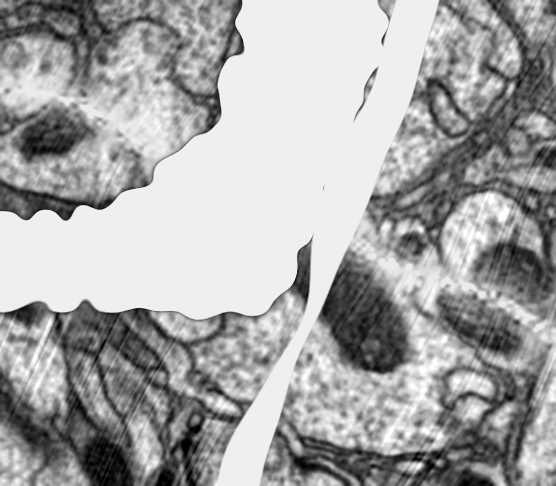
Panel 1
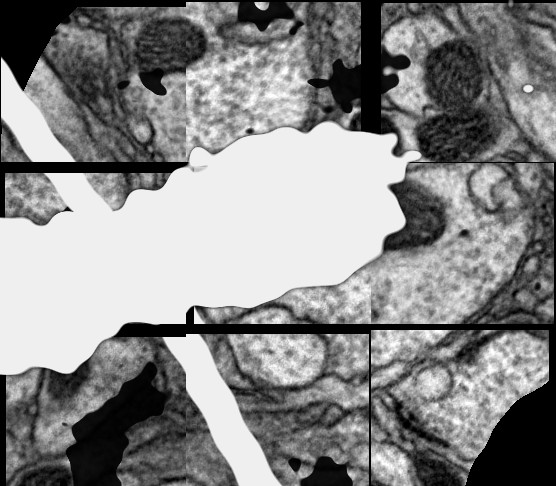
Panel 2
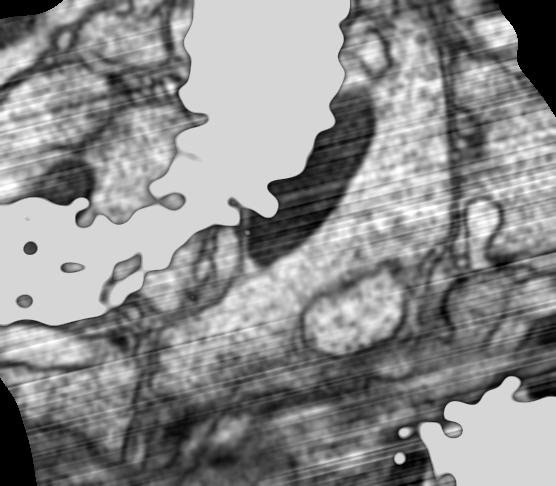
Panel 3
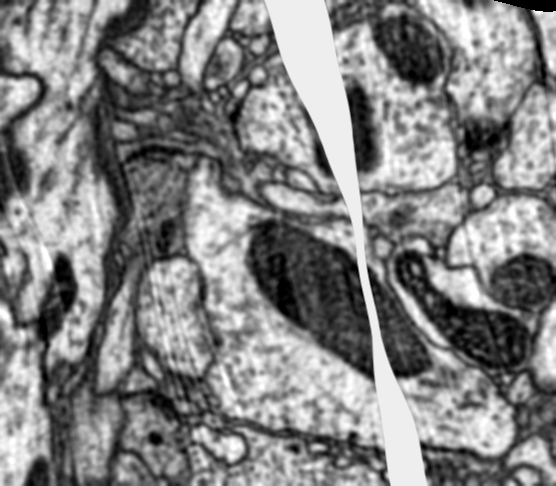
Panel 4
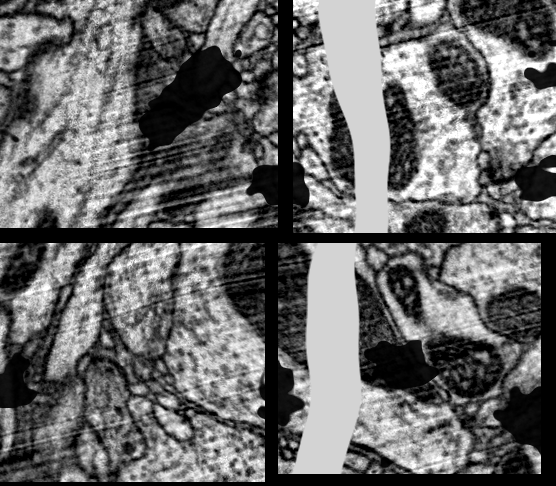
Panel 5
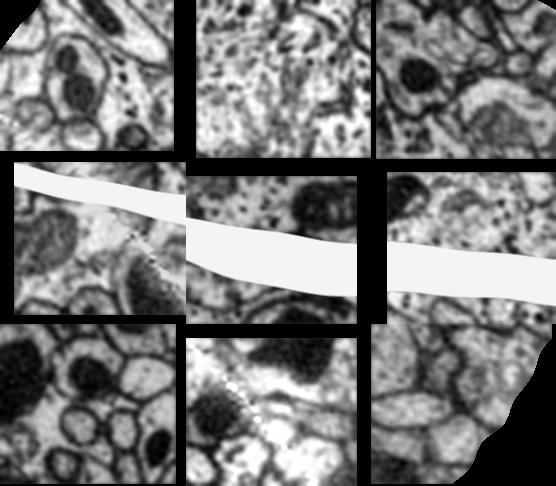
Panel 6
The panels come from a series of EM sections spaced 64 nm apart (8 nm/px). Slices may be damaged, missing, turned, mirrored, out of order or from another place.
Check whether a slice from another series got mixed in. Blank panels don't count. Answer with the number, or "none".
6

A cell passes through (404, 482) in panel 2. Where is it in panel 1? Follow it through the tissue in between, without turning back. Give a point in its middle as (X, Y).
(148, 452)

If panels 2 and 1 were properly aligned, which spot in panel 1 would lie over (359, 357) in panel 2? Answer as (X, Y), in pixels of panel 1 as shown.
(223, 366)

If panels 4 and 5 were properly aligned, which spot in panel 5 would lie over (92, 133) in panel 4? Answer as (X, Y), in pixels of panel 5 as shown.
(119, 84)

